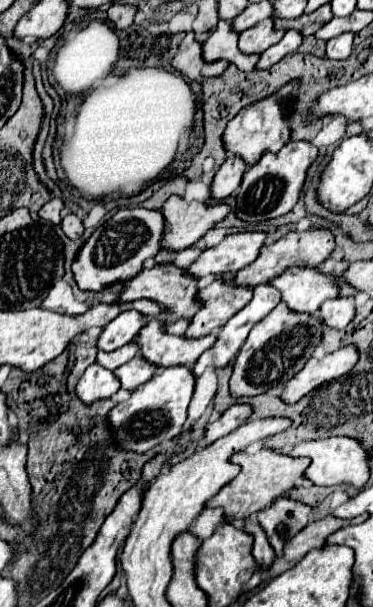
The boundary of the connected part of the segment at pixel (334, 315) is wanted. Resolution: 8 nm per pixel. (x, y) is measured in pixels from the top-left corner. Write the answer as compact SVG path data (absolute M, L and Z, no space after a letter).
M336 297L320 305L320 317L328 327L342 329L354 319L354 315L356 315L354 297Z

